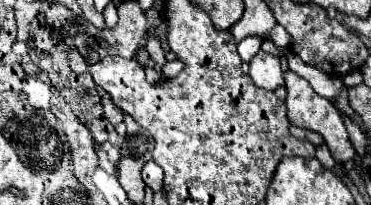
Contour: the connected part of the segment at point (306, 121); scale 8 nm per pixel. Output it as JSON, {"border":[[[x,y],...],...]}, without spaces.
{"border":[[[287,70],[285,72],[285,88],[287,88],[287,98],[285,98],[285,104],[287,104],[287,118],[293,126],[301,126],[301,128],[307,128],[307,130],[313,130],[317,134],[321,134],[325,138],[325,144],[329,146],[331,150],[331,156],[343,164],[347,160],[353,160],[355,158],[355,150],[349,142],[349,136],[345,132],[345,124],[343,124],[343,118],[341,118],[341,112],[333,106],[331,100],[327,98],[321,98],[319,94],[315,94],[315,90],[311,88],[311,84],[301,78],[299,74]]]}

